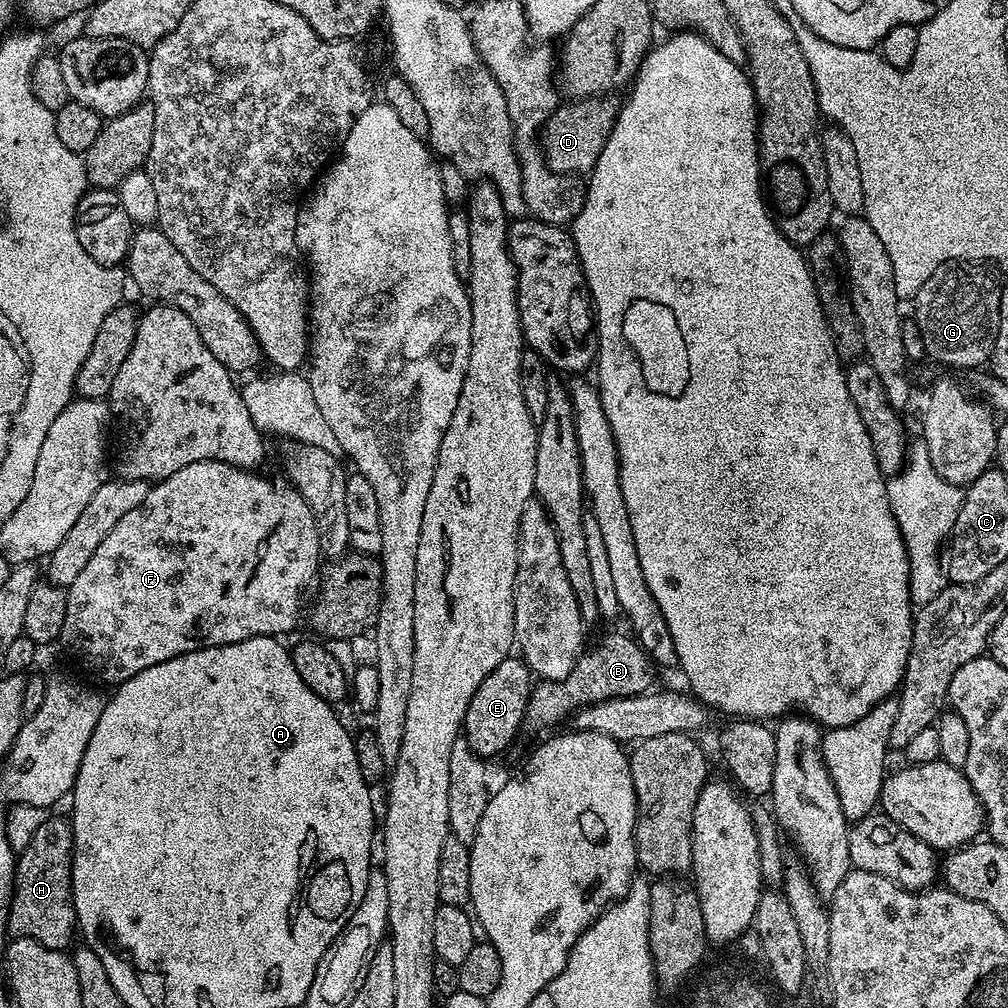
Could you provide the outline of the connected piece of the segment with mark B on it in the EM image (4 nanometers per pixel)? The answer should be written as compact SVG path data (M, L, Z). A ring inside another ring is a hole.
M612 632L600 640L597 648L589 647L581 655L573 672L561 680L543 680L533 683L529 694L528 708L525 710L523 727L540 732L543 728L552 728L564 719L571 717L577 709L588 708L603 700L613 700L623 696L640 696L653 687L652 671L654 665L648 653L640 647L631 635L623 636Z

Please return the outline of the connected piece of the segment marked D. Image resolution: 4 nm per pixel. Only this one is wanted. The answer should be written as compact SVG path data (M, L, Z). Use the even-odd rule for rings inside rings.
M605 94L603 96L590 96L588 97L587 100L564 102L561 103L559 107L557 107L556 111L553 112L552 117L549 118L549 120L544 123L544 127L541 128L538 133L538 143L541 152L543 152L544 154L544 161L546 161L548 167L551 168L552 171L557 172L558 174L562 174L563 176L575 176L575 177L579 177L581 175L580 172L584 172L583 174L591 173L592 167L594 167L598 162L598 154L602 154L602 146L606 146L606 138L610 138L610 130L612 129L612 127L614 126L614 122L616 121L618 104L615 104L615 102L612 101L612 99L613 97L608 94Z

